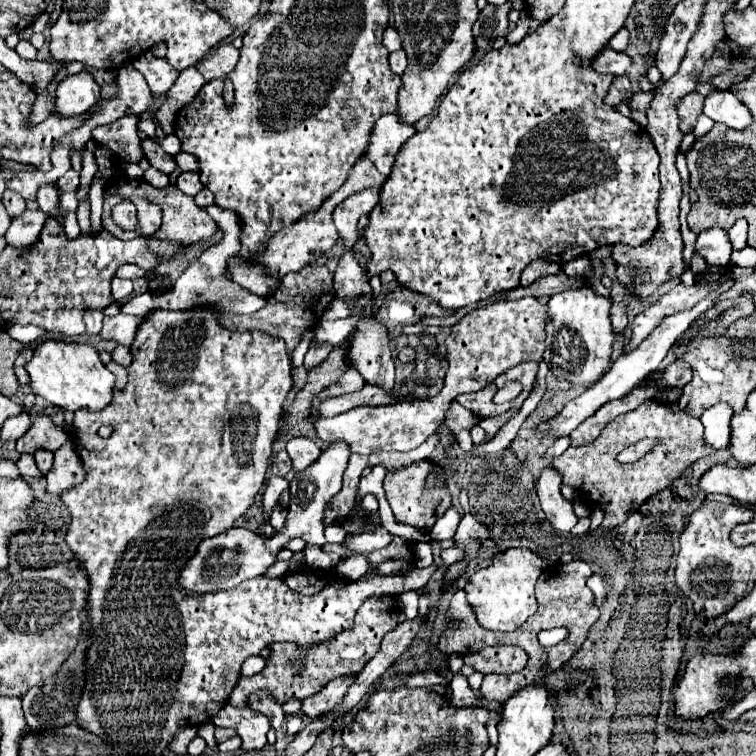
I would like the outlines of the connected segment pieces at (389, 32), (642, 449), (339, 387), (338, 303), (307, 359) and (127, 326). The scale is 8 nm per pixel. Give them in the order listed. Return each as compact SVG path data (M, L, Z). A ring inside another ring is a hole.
M388 26L388 28L384 30L384 36L382 36L382 44L384 44L384 46L390 50L390 52L396 52L396 50L400 50L400 48L402 48L402 42L400 42L400 36L398 36L396 28Z
M648 440L636 442L636 444L628 446L628 450L620 452L616 459L618 462L636 462L636 460L640 460L648 450L652 450L652 442L648 442Z
M348 368L348 370L342 374L342 378L340 378L338 384L330 384L330 386L326 386L322 392L318 392L318 394L314 396L314 406L318 406L318 404L320 404L322 400L326 400L326 398L356 392L360 386L364 386L364 380L360 380L360 374L356 374L356 370L350 370L350 368Z
M334 298L328 306L328 310L324 310L324 320L338 320L338 318L346 318L350 314L350 304L352 302L344 302L342 298Z
M328 344L318 346L318 348L310 348L310 350L306 352L306 356L304 356L304 368L306 368L306 372L318 368L318 366L328 358L330 350L332 350L332 346L328 346Z
M116 314L112 318L104 318L104 328L100 332L100 336L104 340L114 340L122 346L130 346L138 326L144 322L142 316L128 316L128 314Z

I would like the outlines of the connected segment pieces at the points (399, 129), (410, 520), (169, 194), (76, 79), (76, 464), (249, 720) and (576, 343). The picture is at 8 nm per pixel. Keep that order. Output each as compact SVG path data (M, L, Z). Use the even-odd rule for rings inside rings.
M386 114L384 118L378 118L370 132L370 142L366 148L366 158L380 168L382 174L390 176L396 154L400 148L408 142L410 136L414 136L414 126L404 126L396 114Z
M416 462L408 470L396 470L396 474L386 474L384 480L384 490L386 498L390 502L390 508L394 512L396 522L408 524L420 530L426 530L436 524L438 518L444 516L444 512L450 508L450 490L448 486L436 486L436 488L426 488L426 476L436 470L434 462Z
M142 182L142 186L146 188L144 192L150 192L150 196L156 192L156 198L166 198L166 216L164 216L164 220L162 220L162 226L160 226L150 238L160 240L160 236L166 236L166 242L170 240L170 242L176 242L176 244L188 248L188 246L192 246L192 244L210 240L210 238L216 234L218 224L208 216L208 212L206 212L204 208L200 208L200 206L194 204L194 198L192 198L192 196L182 194L176 186L166 186L164 190L152 188L150 184L146 186L144 182Z
M88 72L68 76L58 84L56 100L52 112L70 118L88 112L96 102L100 102L100 86Z
M66 442L60 450L54 452L52 474L48 474L46 478L48 492L60 496L66 490L74 488L76 484L80 484L84 478L86 478L86 470L80 462L80 456L76 454L76 448L70 442Z
M226 704L220 714L212 718L216 726L222 728L234 728L236 734L242 738L242 750L262 750L266 746L266 734L270 730L270 720L254 712L250 708L234 708Z
M592 286L566 290L550 298L548 324L546 324L546 352L544 362L556 378L580 386L596 384L606 372L612 354L612 326L610 326L610 300L598 296Z

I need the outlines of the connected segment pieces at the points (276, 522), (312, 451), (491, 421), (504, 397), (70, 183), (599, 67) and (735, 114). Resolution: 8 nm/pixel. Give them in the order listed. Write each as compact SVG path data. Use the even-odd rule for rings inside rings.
M276 506L272 516L270 516L270 524L272 524L274 530L282 530L284 522L286 522L286 508L284 506Z
M292 438L286 446L288 454L290 454L290 460L292 460L292 468L296 472L308 468L320 454L322 450L310 440L310 438Z
M512 408L512 410L510 410L508 414L504 414L504 416L481 418L479 420L479 425L488 433L488 436L494 436L494 434L496 434L496 432L498 432L516 412L518 412L518 408Z
M508 382L500 392L498 392L498 402L510 402L512 398L516 398L522 392L522 384L520 382Z
M68 170L68 174L64 174L64 176L62 176L62 178L56 182L56 186L60 186L60 188L58 188L58 192L60 192L58 196L62 196L64 192L70 192L70 190L74 190L78 184L80 184L80 180L78 180L78 174L76 174L74 170Z
M606 46L604 50L600 50L596 54L592 66L594 66L594 70L598 74L614 74L614 76L618 76L618 74L624 74L632 66L632 60L630 60L628 54L616 52L616 50Z
M728 90L708 94L704 100L704 114L714 122L722 122L730 128L744 130L750 122L750 110Z

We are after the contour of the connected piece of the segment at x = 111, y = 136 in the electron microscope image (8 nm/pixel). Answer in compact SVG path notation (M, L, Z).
M128 114L112 124L106 126L96 126L92 130L92 136L96 142L106 144L114 156L122 156L124 160L130 162L140 162L142 158L142 146L140 146L140 138L138 138L138 116Z

